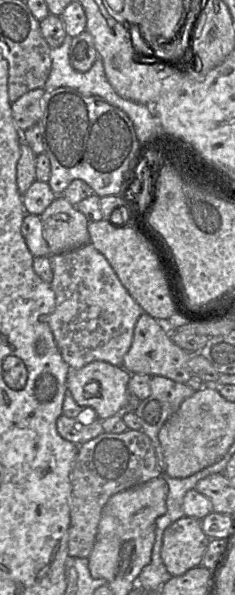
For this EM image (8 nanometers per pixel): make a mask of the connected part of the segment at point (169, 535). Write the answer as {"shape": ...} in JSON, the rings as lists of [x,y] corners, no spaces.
{"shape":[[[183,516],[168,526],[163,534],[161,558],[169,575],[180,576],[200,566],[209,541],[210,538],[202,530],[201,520]]]}

